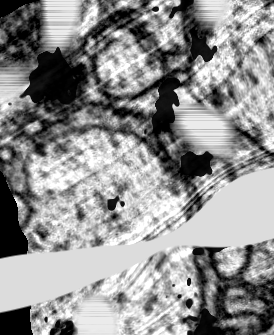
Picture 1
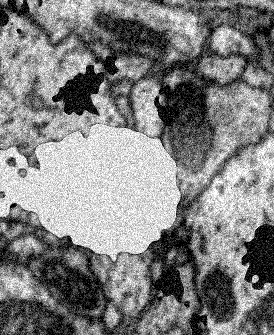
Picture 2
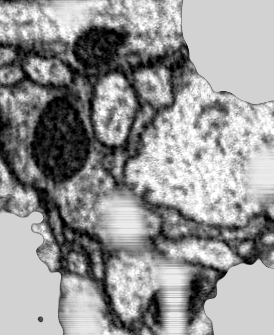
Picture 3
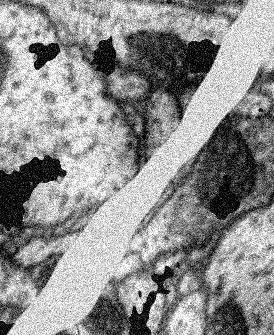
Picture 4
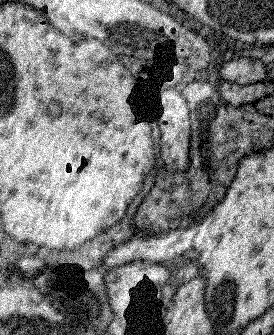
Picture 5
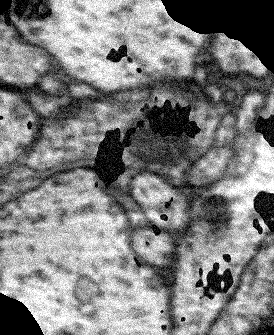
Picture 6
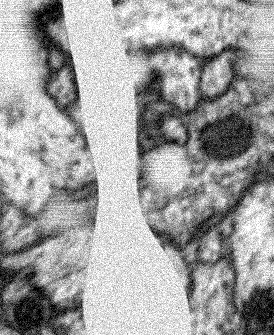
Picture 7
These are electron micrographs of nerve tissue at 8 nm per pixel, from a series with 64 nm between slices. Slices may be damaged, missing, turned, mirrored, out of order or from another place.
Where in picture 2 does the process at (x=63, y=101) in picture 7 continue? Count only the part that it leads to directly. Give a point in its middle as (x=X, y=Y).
(x=130, y=68)

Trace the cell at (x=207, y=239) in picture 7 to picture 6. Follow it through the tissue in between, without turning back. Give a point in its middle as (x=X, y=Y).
(x=51, y=83)

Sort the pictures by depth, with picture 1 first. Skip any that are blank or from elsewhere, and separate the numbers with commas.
1, 5, 2, 4, 3, 6, 7

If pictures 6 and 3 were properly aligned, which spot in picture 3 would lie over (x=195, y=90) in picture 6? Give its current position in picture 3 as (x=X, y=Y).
(x=5, y=138)

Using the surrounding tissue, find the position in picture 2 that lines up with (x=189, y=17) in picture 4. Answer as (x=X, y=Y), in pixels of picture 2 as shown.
(x=180, y=14)

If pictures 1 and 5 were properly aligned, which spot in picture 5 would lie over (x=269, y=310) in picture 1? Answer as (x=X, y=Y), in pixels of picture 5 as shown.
(x=198, y=49)

